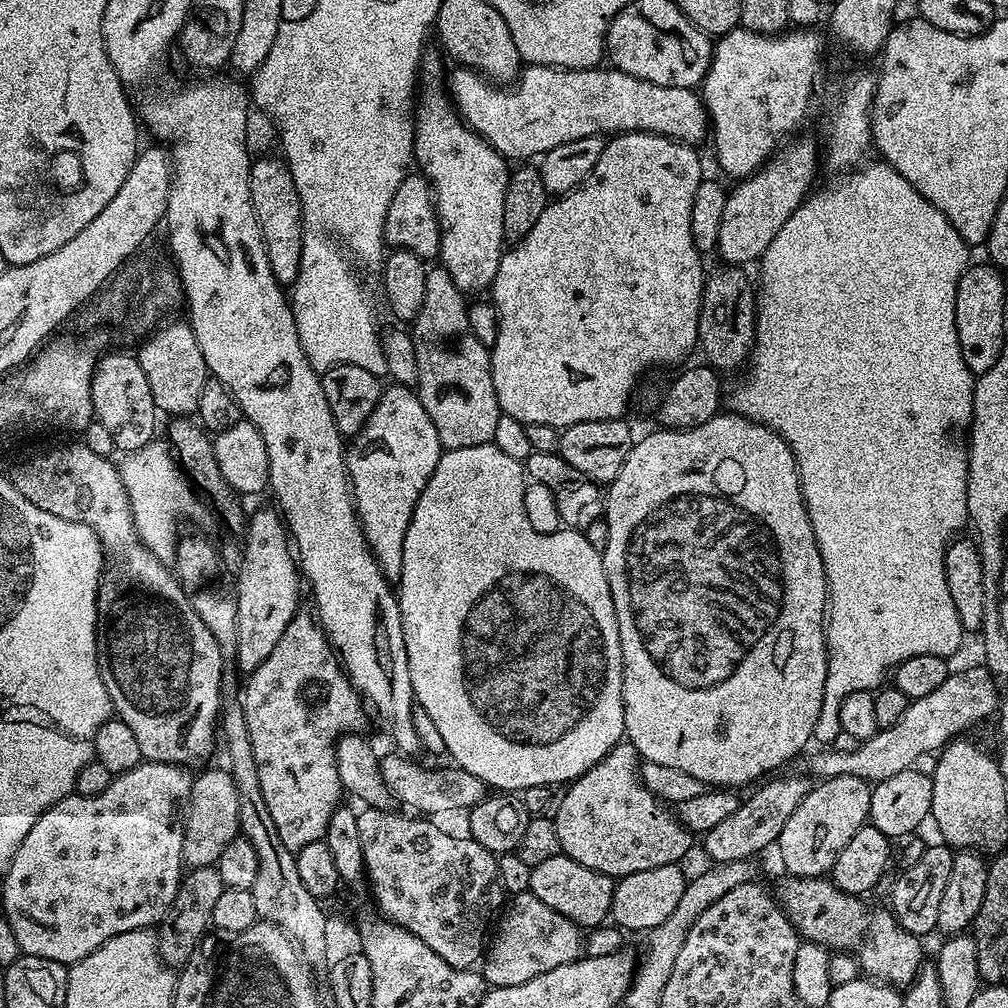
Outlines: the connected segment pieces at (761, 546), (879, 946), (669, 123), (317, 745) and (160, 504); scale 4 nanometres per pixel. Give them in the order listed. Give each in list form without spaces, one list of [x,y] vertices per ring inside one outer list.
[[[717,414],[717,415],[716,415],[716,416],[714,416],[714,417],[712,417],[712,418],[710,418],[710,420],[709,420],[709,421],[706,421],[706,422],[703,422],[703,423],[702,423],[702,424],[701,424],[701,425],[698,425],[698,426],[697,426],[697,427],[696,427],[696,428],[686,428],[686,429],[680,429],[680,428],[677,428],[677,429],[675,429],[675,430],[659,430],[659,431],[660,431],[660,432],[652,432],[652,433],[650,433],[650,434],[649,434],[649,436],[644,436],[644,437],[642,437],[642,438],[641,438],[641,440],[640,440],[640,437],[639,437],[639,439],[637,439],[637,440],[636,440],[636,441],[635,441],[635,443],[633,443],[633,446],[632,446],[632,449],[631,449],[631,450],[630,450],[630,454],[629,454],[629,455],[628,455],[628,457],[627,457],[627,458],[626,458],[626,462],[622,462],[622,470],[618,470],[618,474],[617,474],[617,475],[616,475],[616,476],[615,476],[615,478],[614,478],[614,479],[613,479],[613,480],[612,480],[612,482],[611,482],[611,484],[609,484],[609,485],[607,485],[607,488],[606,488],[606,503],[605,503],[605,505],[604,505],[604,514],[603,514],[603,519],[605,519],[605,520],[607,520],[607,522],[608,522],[608,529],[609,529],[609,530],[610,530],[610,538],[609,538],[609,539],[608,539],[608,541],[607,541],[607,542],[606,542],[606,546],[605,546],[605,547],[604,547],[604,548],[603,548],[603,549],[602,549],[602,555],[603,555],[603,558],[604,558],[604,569],[605,569],[605,570],[606,570],[606,578],[607,578],[607,579],[608,579],[608,581],[609,581],[609,582],[610,582],[610,594],[611,594],[611,595],[612,595],[612,597],[613,597],[613,598],[614,598],[614,610],[615,610],[615,611],[616,611],[616,621],[617,621],[617,622],[618,622],[618,634],[619,634],[619,635],[620,635],[620,645],[621,645],[621,646],[622,646],[622,666],[623,666],[623,667],[624,667],[624,677],[623,677],[623,678],[622,678],[622,698],[623,698],[623,699],[624,699],[624,730],[625,730],[625,733],[626,733],[626,740],[627,740],[627,743],[629,743],[629,744],[632,744],[632,745],[634,745],[634,746],[635,746],[635,748],[636,748],[636,751],[637,751],[637,752],[639,752],[639,753],[640,753],[640,755],[641,755],[641,757],[643,757],[643,759],[644,759],[644,760],[645,760],[645,761],[650,761],[650,760],[653,760],[653,761],[654,761],[654,762],[658,762],[658,763],[659,763],[659,764],[661,764],[661,765],[662,765],[662,766],[674,766],[674,770],[686,770],[686,774],[694,774],[694,778],[698,778],[698,779],[699,779],[699,780],[700,780],[700,781],[701,781],[701,782],[702,782],[702,783],[703,783],[703,784],[705,784],[705,786],[719,786],[719,787],[722,787],[722,788],[730,788],[730,789],[733,789],[733,790],[740,790],[740,789],[743,789],[743,787],[742,787],[742,786],[743,786],[743,784],[752,784],[752,783],[753,783],[753,784],[752,784],[752,785],[755,785],[755,784],[756,784],[756,783],[757,783],[757,782],[760,782],[760,781],[763,781],[763,780],[764,780],[764,779],[765,779],[765,776],[766,776],[766,774],[772,774],[772,773],[775,773],[775,772],[776,772],[776,771],[777,771],[777,770],[780,770],[780,769],[776,769],[776,770],[775,770],[775,768],[780,768],[780,767],[782,767],[782,766],[783,766],[783,764],[784,764],[784,763],[786,763],[786,762],[787,762],[787,760],[792,760],[792,759],[794,759],[794,758],[795,758],[795,756],[796,756],[796,755],[798,755],[798,754],[799,754],[799,752],[800,752],[800,751],[802,751],[802,750],[803,750],[803,748],[804,748],[804,747],[806,747],[806,746],[807,746],[807,744],[808,744],[808,740],[809,740],[809,744],[810,744],[810,741],[811,741],[811,740],[812,740],[812,739],[813,739],[813,736],[814,736],[814,735],[813,735],[813,730],[814,730],[814,722],[818,722],[818,718],[819,718],[819,717],[820,717],[820,713],[821,713],[821,712],[823,712],[823,710],[824,710],[824,691],[825,691],[825,690],[826,690],[826,674],[827,674],[827,673],[828,673],[828,638],[827,638],[827,635],[826,635],[826,613],[827,613],[827,610],[828,610],[828,606],[829,606],[829,602],[828,602],[828,579],[827,579],[827,578],[826,578],[826,570],[825,570],[825,569],[824,569],[824,559],[823,559],[823,558],[822,558],[822,554],[821,554],[821,553],[820,553],[820,551],[819,551],[819,550],[818,550],[818,546],[817,546],[817,545],[816,545],[816,538],[815,538],[815,536],[814,536],[814,526],[813,526],[813,525],[812,525],[812,523],[811,523],[811,522],[810,522],[810,518],[809,518],[809,517],[808,517],[808,507],[807,507],[807,505],[805,505],[805,504],[804,504],[804,488],[803,488],[803,487],[802,487],[802,485],[801,485],[801,484],[800,484],[800,467],[798,467],[798,465],[796,465],[796,456],[795,456],[795,455],[794,455],[794,454],[793,454],[793,453],[792,453],[792,448],[791,448],[791,447],[790,447],[790,446],[789,446],[789,445],[788,445],[788,444],[787,444],[787,442],[786,442],[786,441],[784,441],[784,439],[782,439],[782,437],[780,437],[780,436],[779,436],[779,434],[778,434],[778,433],[776,433],[776,432],[775,432],[775,431],[774,431],[774,430],[770,430],[770,429],[769,429],[769,428],[768,428],[768,427],[766,427],[766,426],[765,426],[765,424],[759,424],[759,423],[758,423],[758,422],[754,422],[754,421],[753,421],[753,420],[747,420],[747,418],[745,418],[745,416],[738,416],[738,415],[735,415],[735,414],[727,414],[727,415],[728,415],[728,416],[724,416],[724,414]]]
[[[817,877],[788,878],[776,889],[777,900],[797,931],[811,943],[851,953],[871,979],[896,988],[911,984],[924,962],[921,939],[906,931],[891,909],[870,906],[863,897],[842,891],[831,879]]]
[[[530,64],[511,86],[489,82],[471,68],[460,66],[455,70],[450,76],[450,95],[457,112],[509,162],[528,162],[531,156],[539,158],[562,142],[591,136],[649,132],[700,146],[710,132],[704,101],[693,89],[658,86],[611,66],[571,69]]]
[[[312,614],[293,617],[282,638],[278,638],[270,658],[250,673],[247,680],[242,703],[246,730],[250,730],[250,746],[254,750],[254,766],[258,766],[258,786],[262,786],[262,798],[266,798],[266,810],[270,810],[270,818],[274,818],[282,846],[295,854],[302,846],[324,839],[326,826],[342,797],[336,765],[336,741],[345,734],[361,731],[366,704],[348,679],[328,635]]]
[[[153,439],[145,448],[127,453],[123,460],[124,464],[119,465],[120,477],[126,486],[132,507],[132,521],[140,542],[160,560],[171,561],[176,554],[176,527],[179,526],[180,519],[183,516],[196,516],[200,512],[200,504],[196,501],[197,493],[184,469],[174,459],[171,447],[163,439]]]

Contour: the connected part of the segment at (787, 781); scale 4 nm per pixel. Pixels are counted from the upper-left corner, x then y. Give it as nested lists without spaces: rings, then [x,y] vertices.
[[[804,775],[805,777],[779,776],[765,779],[755,789],[757,792],[749,800],[747,797],[738,810],[734,810],[734,814],[730,814],[730,818],[718,822],[718,826],[714,826],[714,830],[703,833],[704,852],[709,856],[707,858],[709,861],[721,864],[735,860],[752,860],[763,848],[768,848],[771,844],[773,847],[779,841],[782,826],[786,826],[790,814],[794,814],[794,810],[798,810],[798,802],[802,802],[802,798],[806,798],[810,787],[807,775]]]

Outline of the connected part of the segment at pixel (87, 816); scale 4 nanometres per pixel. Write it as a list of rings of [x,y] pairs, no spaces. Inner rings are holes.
[[[153,760],[142,762],[134,770],[123,772],[122,775],[115,777],[112,784],[106,786],[106,790],[102,790],[102,794],[97,796],[73,794],[58,800],[54,806],[45,810],[42,818],[38,818],[38,822],[34,822],[34,826],[30,826],[30,834],[26,834],[26,838],[22,838],[22,846],[18,846],[14,858],[8,863],[8,871],[2,876],[2,880],[4,880],[2,916],[8,921],[10,930],[14,930],[14,938],[18,938],[18,946],[23,955],[46,958],[65,966],[71,966],[82,958],[94,954],[94,950],[98,950],[98,946],[102,946],[118,934],[126,934],[139,928],[148,930],[159,925],[168,911],[172,909],[172,903],[180,889],[182,873],[186,868],[182,855],[184,845],[182,809],[187,805],[194,779],[193,773],[188,773],[186,769],[187,767],[179,764],[159,764]]]

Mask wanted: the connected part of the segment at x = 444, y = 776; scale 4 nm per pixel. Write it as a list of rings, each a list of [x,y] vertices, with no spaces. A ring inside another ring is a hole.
[[[404,754],[396,756],[380,756],[380,773],[386,782],[386,786],[392,792],[393,801],[405,804],[405,809],[416,814],[432,814],[428,812],[456,812],[473,808],[479,800],[486,795],[486,786],[482,778],[474,778],[466,770],[455,766],[448,768],[423,768],[415,764],[415,759]],[[413,808],[413,809],[412,809]]]

